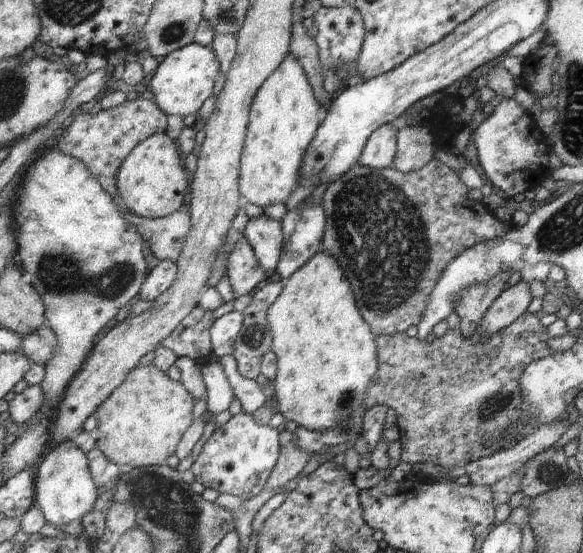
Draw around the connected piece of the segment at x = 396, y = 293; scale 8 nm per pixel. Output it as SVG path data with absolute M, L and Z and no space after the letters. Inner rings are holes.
M440 159L430 161L430 164L416 173L402 173L393 167L376 171L357 164L325 191L323 201L328 223L321 251L332 253L332 257L345 270L361 315L373 327L376 337L395 335L408 331L408 327L416 327L422 321L426 303L438 281L441 281L442 273L449 268L450 261L454 261L470 247L505 237L511 231L511 222L501 221L484 203L472 201L468 197L468 191L469 188L462 183L456 172ZM366 245L370 247L370 251L374 249L374 259L364 259Z

